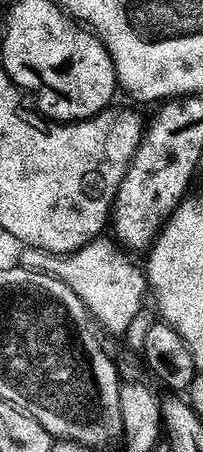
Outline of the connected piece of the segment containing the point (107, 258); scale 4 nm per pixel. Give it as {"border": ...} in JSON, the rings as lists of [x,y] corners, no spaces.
{"border":[[[97,240],[91,242],[86,248],[82,248],[76,254],[67,256],[57,256],[54,254],[46,254],[43,252],[35,255],[35,265],[41,271],[47,272],[55,277],[60,278],[68,285],[69,291],[74,295],[80,297],[80,302],[109,330],[112,334],[124,334],[136,322],[136,317],[140,314],[140,309],[144,306],[144,294],[149,293],[150,287],[145,271],[140,270],[115,246],[112,242],[104,242],[105,240]]]}

